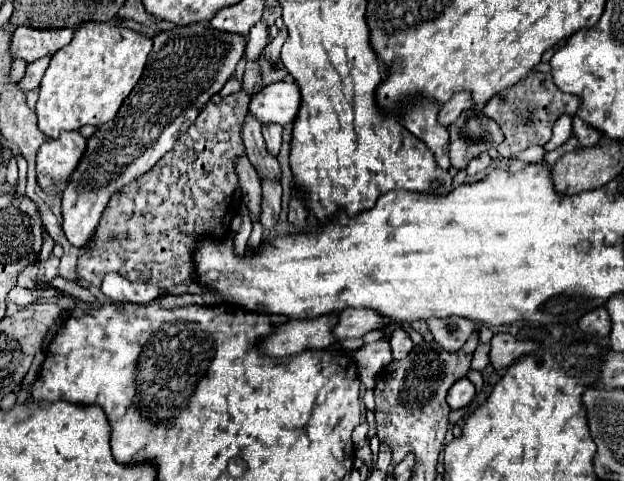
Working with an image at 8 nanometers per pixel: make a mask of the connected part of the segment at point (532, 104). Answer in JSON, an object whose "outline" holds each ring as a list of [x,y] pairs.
{"outline":[[[530,72],[518,84],[496,94],[484,106],[484,114],[496,120],[502,128],[504,142],[498,146],[498,154],[502,158],[512,158],[516,152],[522,152],[530,146],[544,146],[550,140],[552,124],[556,122],[556,118],[562,114],[574,116],[576,108],[578,108],[578,96],[570,96],[558,90],[558,86],[552,80],[552,74]]]}

